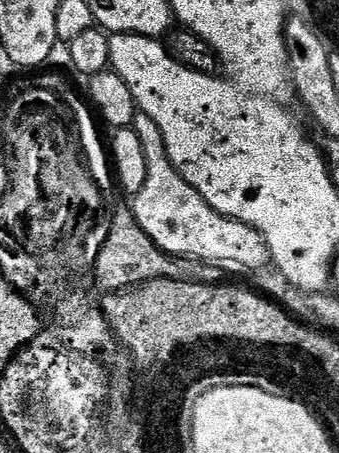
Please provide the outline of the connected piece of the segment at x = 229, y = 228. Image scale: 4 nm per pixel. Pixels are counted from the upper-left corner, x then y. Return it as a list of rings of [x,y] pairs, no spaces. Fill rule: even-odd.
[[[138,114],[131,129],[143,145],[143,157],[147,157],[147,181],[143,181],[141,192],[132,196],[131,210],[157,248],[169,255],[201,259],[225,269],[242,267],[245,271],[261,271],[265,266],[268,268],[269,250],[261,234],[251,229],[251,225],[228,219],[203,201],[201,194],[171,165],[159,125],[155,125],[151,117]]]

